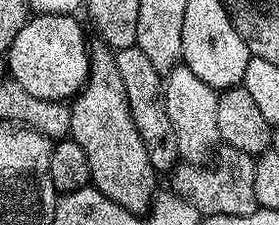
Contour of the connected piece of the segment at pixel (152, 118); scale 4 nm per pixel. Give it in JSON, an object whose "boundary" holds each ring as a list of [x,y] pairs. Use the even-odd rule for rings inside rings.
{"boundary":[[[135,45],[117,50],[115,55],[122,84],[126,84],[130,116],[134,116],[134,128],[138,128],[142,144],[146,144],[150,164],[154,164],[157,172],[171,171],[181,161],[181,156],[178,132],[174,132],[174,124],[170,124],[170,112],[166,112],[162,72],[154,68],[154,64],[150,64],[150,60],[146,57],[146,52],[142,52],[142,48]]]}

